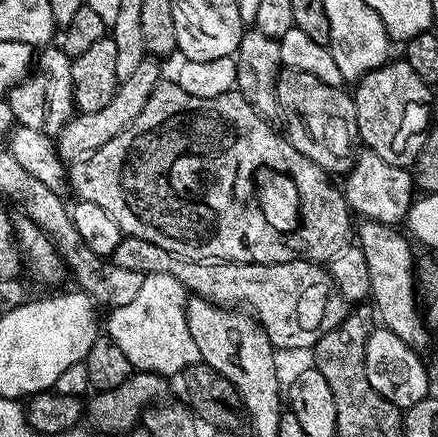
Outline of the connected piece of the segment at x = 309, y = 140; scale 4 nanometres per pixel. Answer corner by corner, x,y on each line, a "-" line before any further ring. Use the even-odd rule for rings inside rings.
288,69
282,81
282,97
296,147
333,177
352,173
363,153
370,149
362,125
359,94
333,79

